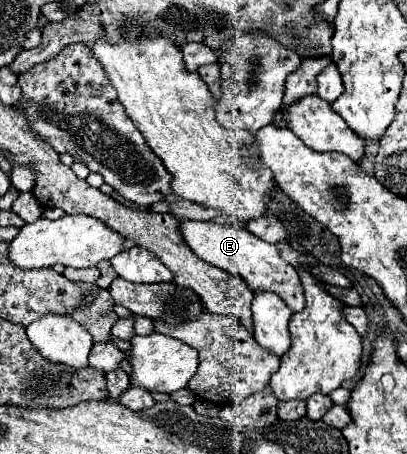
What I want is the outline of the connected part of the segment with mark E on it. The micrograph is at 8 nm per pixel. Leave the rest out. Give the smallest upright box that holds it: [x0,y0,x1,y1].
[179,220,305,312]

